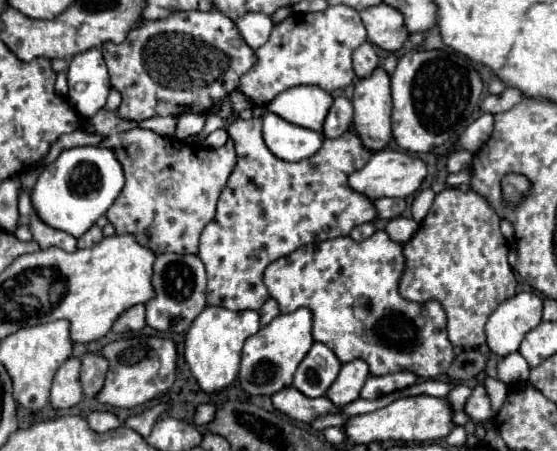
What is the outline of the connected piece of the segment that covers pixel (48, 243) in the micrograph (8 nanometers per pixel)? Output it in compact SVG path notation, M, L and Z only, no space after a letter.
M35 213L31 215L29 229L33 233L33 241L37 241L41 249L49 249L49 247L59 247L63 251L75 251L77 249L75 237L71 237L63 231L51 229L49 225L43 225L43 221L39 221L39 217L35 217Z

